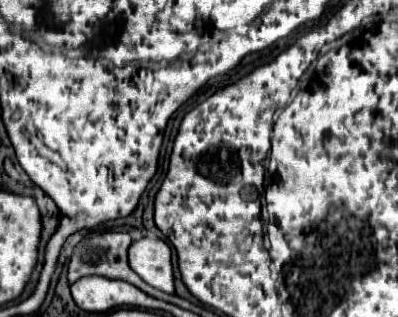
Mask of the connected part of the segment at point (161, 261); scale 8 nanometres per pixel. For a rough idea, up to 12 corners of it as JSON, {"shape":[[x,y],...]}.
{"shape":[[160,238],[128,250],[132,270],[174,294],[172,250]]}

